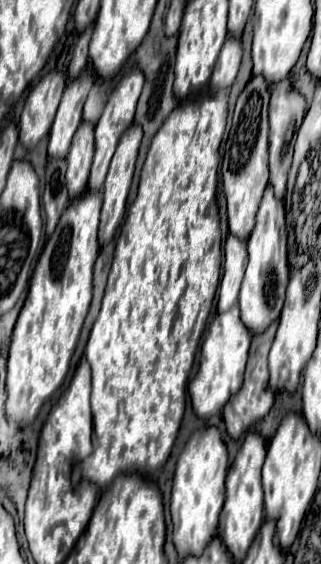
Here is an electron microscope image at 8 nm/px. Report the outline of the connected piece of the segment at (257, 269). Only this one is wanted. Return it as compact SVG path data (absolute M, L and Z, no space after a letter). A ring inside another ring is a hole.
M267 186L265 196L261 200L259 212L257 212L257 224L255 230L251 234L251 238L247 240L247 252L249 252L249 264L247 264L247 272L243 278L243 286L241 286L241 294L239 294L239 308L241 308L241 322L253 332L253 334L261 334L269 328L271 322L275 322L281 314L283 308L283 300L285 300L285 286L289 280L289 266L287 260L279 254L279 248L287 248L287 230L285 230L285 206L281 200L275 198L273 188ZM275 274L275 290L273 290L273 302L269 304L269 294L265 290L265 286L271 282L271 276Z

